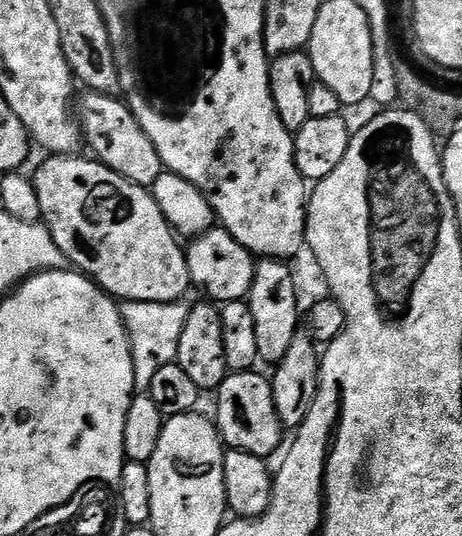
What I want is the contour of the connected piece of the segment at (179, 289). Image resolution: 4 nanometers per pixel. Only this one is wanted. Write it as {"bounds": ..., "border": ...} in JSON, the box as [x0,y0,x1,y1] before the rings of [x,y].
{"bounds":[30,155,190,303],"border":[[[52,155],[41,165],[36,171],[36,176],[31,176],[30,182],[36,200],[38,201],[38,209],[40,217],[45,227],[48,228],[50,237],[54,241],[54,245],[58,245],[58,249],[63,253],[65,260],[75,270],[85,274],[89,279],[94,280],[104,292],[112,296],[117,301],[124,303],[178,303],[185,298],[184,294],[190,291],[190,280],[188,277],[188,257],[185,248],[182,246],[178,235],[173,231],[166,217],[163,216],[158,202],[152,195],[151,190],[146,187],[140,187],[136,183],[131,183],[126,177],[122,177],[118,173],[114,173],[107,165],[97,161],[95,158],[80,159],[81,157],[73,157],[70,155]]]}

